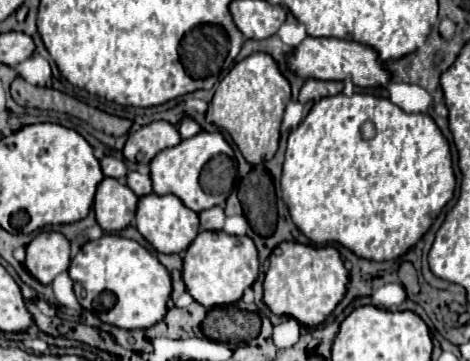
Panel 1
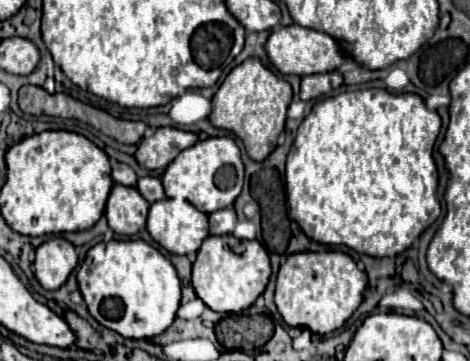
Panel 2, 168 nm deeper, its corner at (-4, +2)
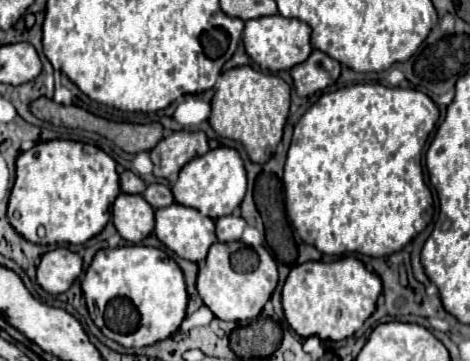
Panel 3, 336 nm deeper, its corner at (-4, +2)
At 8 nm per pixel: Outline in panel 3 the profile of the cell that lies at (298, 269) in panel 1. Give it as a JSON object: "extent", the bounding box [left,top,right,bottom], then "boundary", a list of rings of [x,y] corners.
{"extent":[282,257,380,341],"boundary":[[[340,257],[332,263],[310,261],[292,267],[282,289],[282,307],[286,321],[300,337],[316,335],[324,341],[342,341],[352,337],[376,311],[380,293],[380,277],[370,273],[356,257]]]}

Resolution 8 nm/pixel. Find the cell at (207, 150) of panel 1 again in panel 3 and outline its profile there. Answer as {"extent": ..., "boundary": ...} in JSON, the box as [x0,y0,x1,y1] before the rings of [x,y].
{"extent":[172,147,246,219],"boundary":[[[218,147],[214,151],[208,151],[202,157],[192,159],[180,171],[172,193],[174,193],[176,203],[194,207],[206,217],[218,219],[218,217],[230,215],[242,203],[244,193],[246,193],[246,171],[244,171],[238,151],[230,147]]]}

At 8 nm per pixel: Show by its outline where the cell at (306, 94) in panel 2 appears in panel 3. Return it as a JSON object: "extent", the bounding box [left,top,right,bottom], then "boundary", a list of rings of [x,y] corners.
{"extent":[290,49,340,97],"boundary":[[[314,49],[310,57],[290,69],[296,93],[300,97],[314,95],[316,91],[324,91],[330,87],[340,75],[340,63],[326,53]]]}

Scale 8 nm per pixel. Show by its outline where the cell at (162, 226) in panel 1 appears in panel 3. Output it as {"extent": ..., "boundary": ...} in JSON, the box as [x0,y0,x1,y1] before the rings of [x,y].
{"extent":[156,203,216,263],"boundary":[[[172,203],[170,207],[162,207],[156,211],[156,237],[178,257],[200,263],[206,259],[208,249],[216,243],[216,233],[214,233],[214,221],[210,217],[202,217],[196,209],[184,207],[180,203]]]}

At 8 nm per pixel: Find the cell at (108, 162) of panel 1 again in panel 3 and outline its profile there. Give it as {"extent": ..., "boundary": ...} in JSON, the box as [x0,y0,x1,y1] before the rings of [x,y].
{"extent":[120,171,146,195],"boundary":[[[132,171],[120,173],[120,185],[122,185],[122,191],[130,193],[130,195],[142,195],[146,189],[146,183],[138,175],[134,175]]]}

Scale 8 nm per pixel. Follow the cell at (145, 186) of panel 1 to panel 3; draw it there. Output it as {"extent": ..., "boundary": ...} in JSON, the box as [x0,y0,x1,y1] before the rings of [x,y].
{"extent":[142,185,174,209],"boundary":[[[148,185],[144,195],[142,195],[154,209],[160,209],[160,207],[168,207],[174,203],[174,195],[170,191],[170,187],[166,185]]]}

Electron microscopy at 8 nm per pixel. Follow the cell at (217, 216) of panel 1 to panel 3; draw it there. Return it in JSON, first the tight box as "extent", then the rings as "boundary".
{"extent":[216,215,246,243],"boundary":[[[226,215],[226,217],[220,217],[216,219],[216,235],[218,235],[218,241],[224,241],[224,243],[232,243],[232,241],[238,241],[242,231],[246,227],[246,221],[242,217],[234,217],[234,215]]]}

